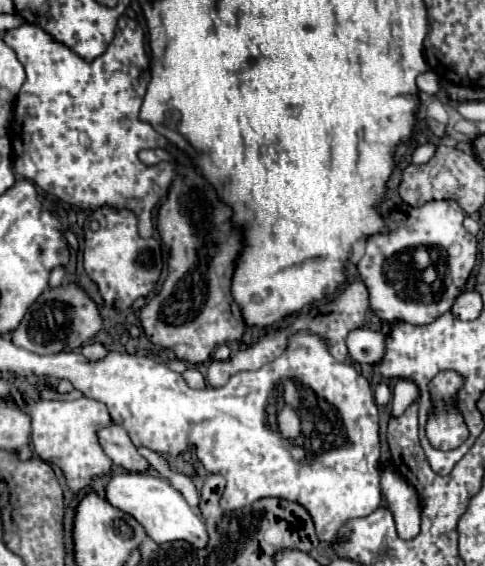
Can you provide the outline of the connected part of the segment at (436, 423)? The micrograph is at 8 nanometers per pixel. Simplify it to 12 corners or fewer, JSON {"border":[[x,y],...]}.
{"border":[[437,373],[425,433],[435,449],[459,447],[469,431],[457,407],[463,377]]}

